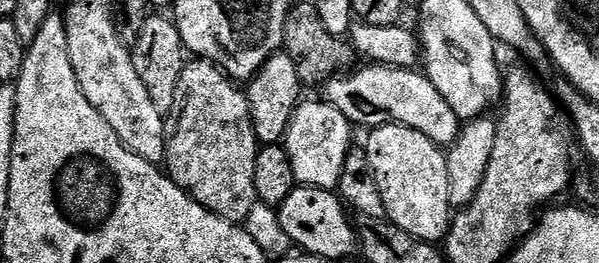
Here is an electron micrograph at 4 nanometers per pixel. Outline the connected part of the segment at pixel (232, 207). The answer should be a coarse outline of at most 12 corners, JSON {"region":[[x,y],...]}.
{"region":[[214,62],[177,80],[165,173],[236,224],[255,207],[246,93]]}

